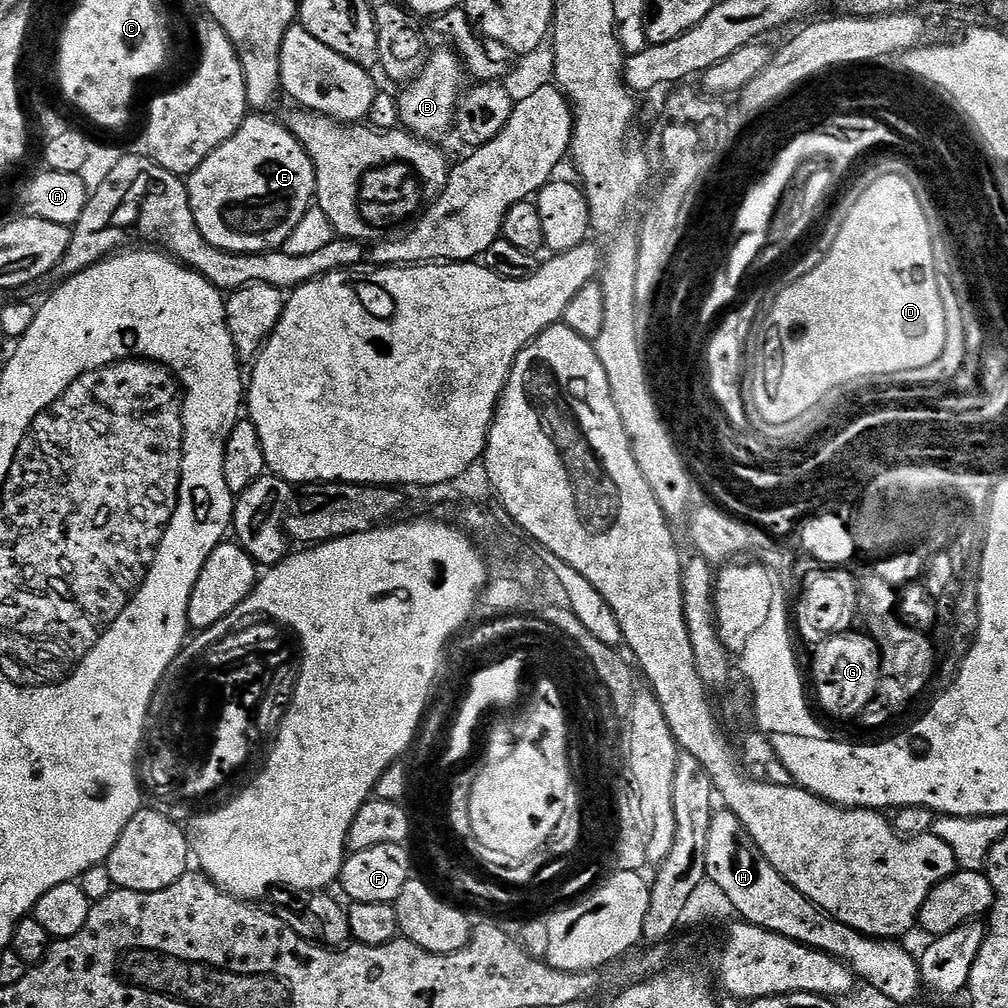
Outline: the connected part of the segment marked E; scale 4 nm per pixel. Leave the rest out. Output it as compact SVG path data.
M268 114L248 115L242 122L242 126L238 126L236 133L226 142L222 142L222 146L218 146L218 150L210 153L198 166L198 170L194 170L192 175L187 177L186 183L188 208L194 214L194 222L198 226L198 230L202 230L202 238L206 238L206 242L227 252L271 252L283 249L286 238L290 238L290 234L294 234L294 226L298 226L298 222L302 222L302 214L306 214L308 209L313 207L316 198L316 175L310 154L306 154L302 142L298 142L298 138L294 138L292 131L283 122L279 119L271 120Z

